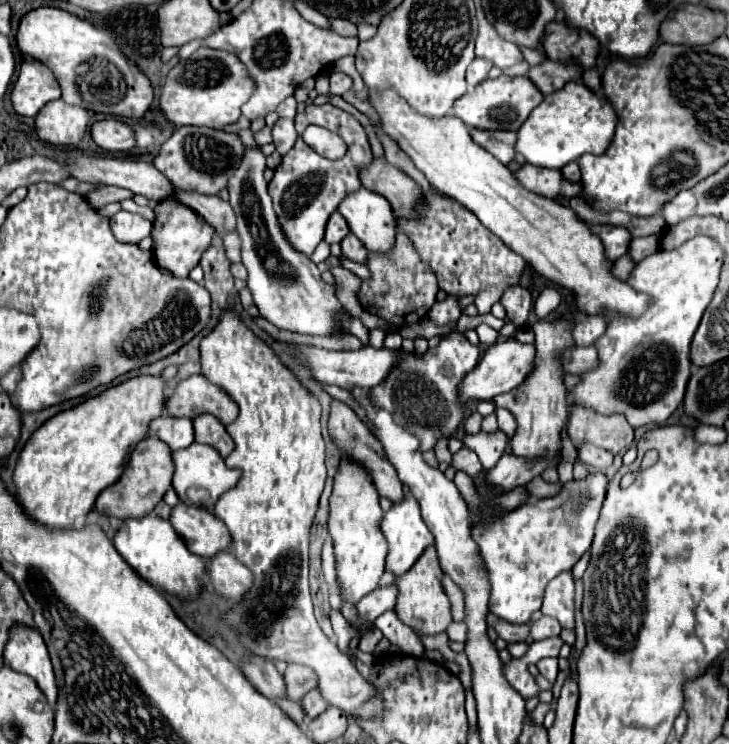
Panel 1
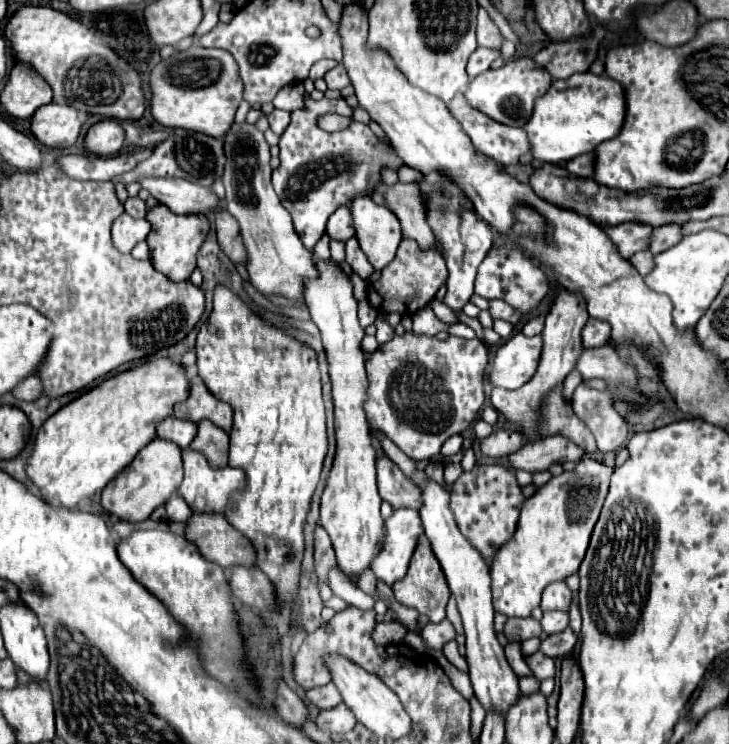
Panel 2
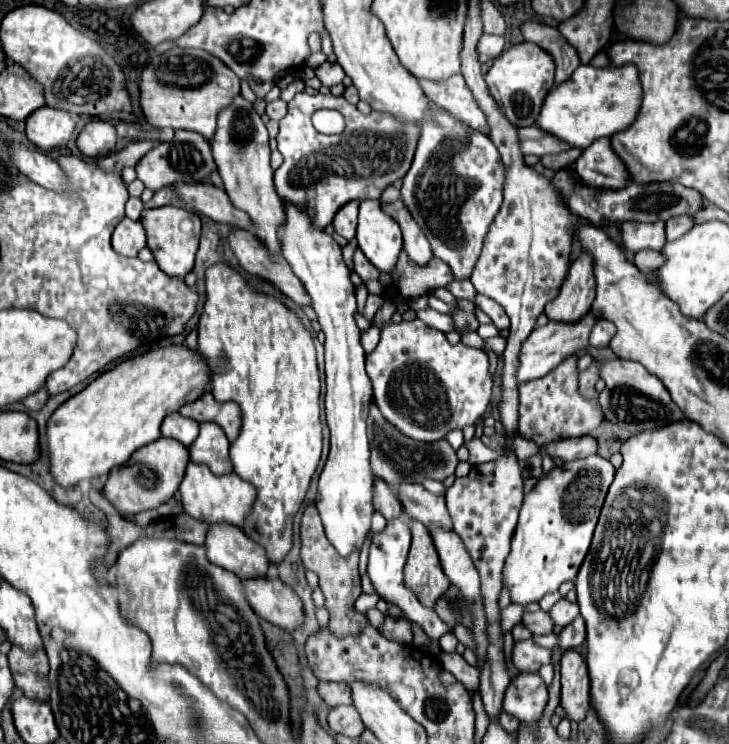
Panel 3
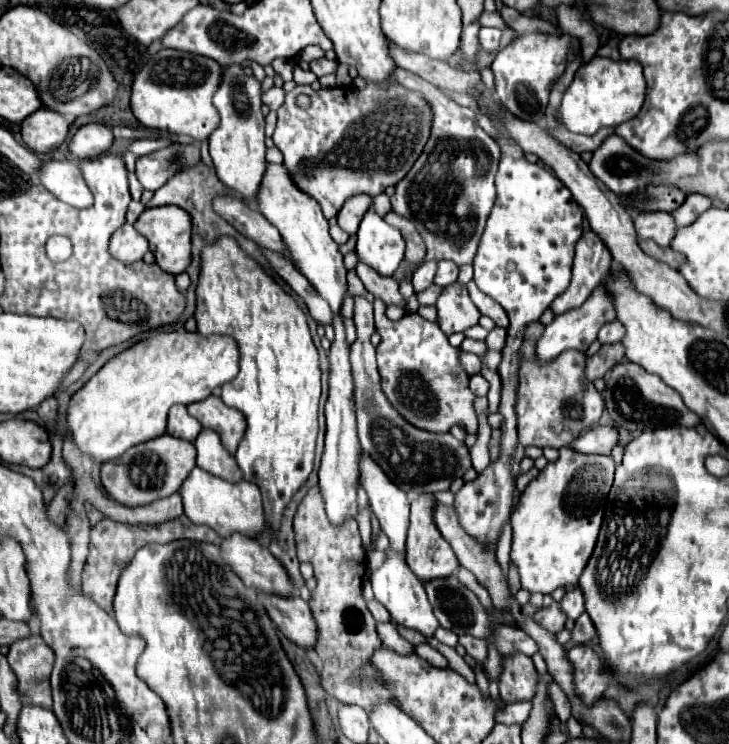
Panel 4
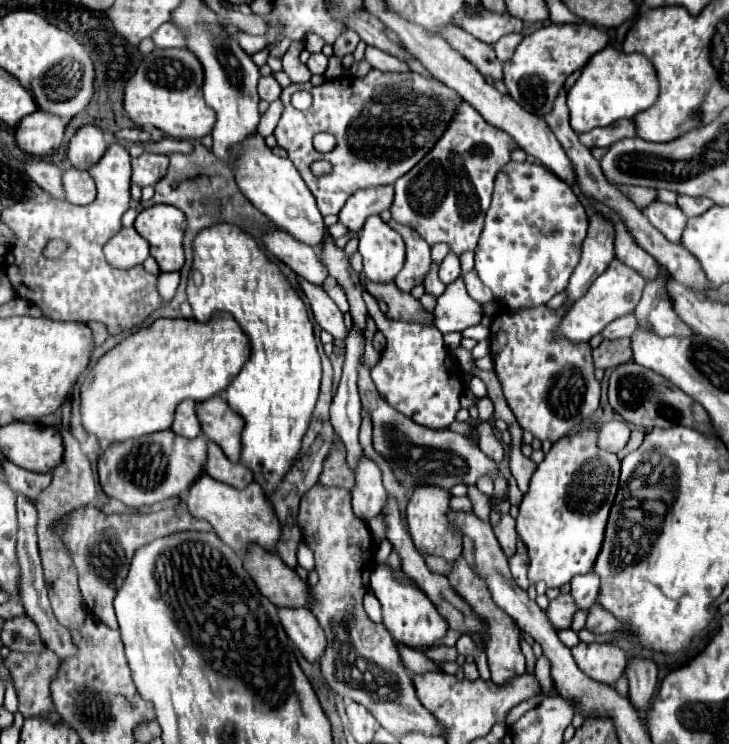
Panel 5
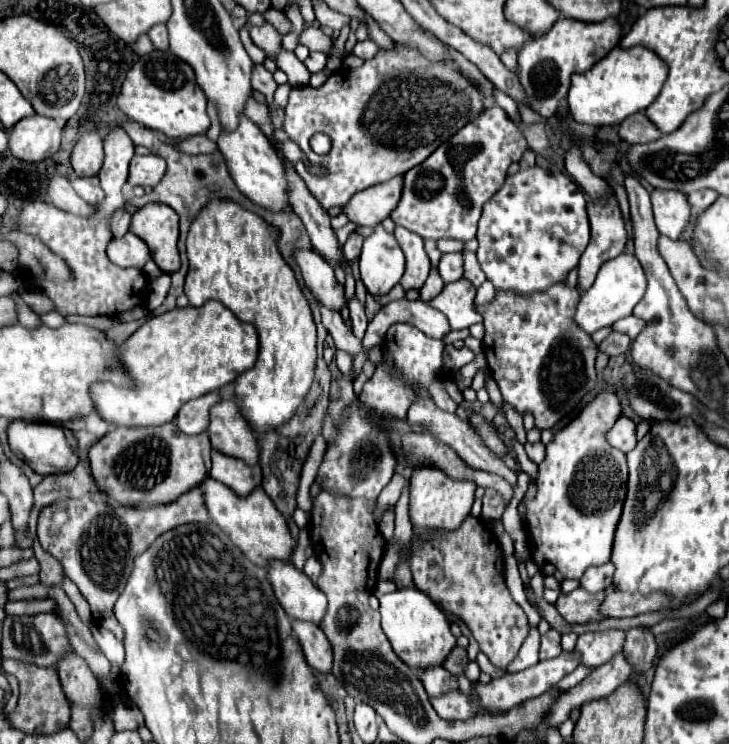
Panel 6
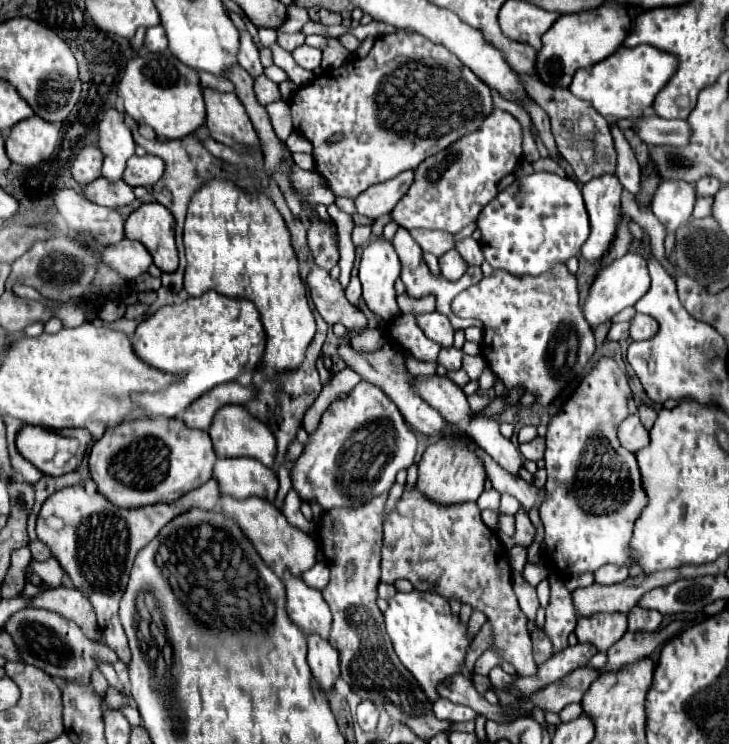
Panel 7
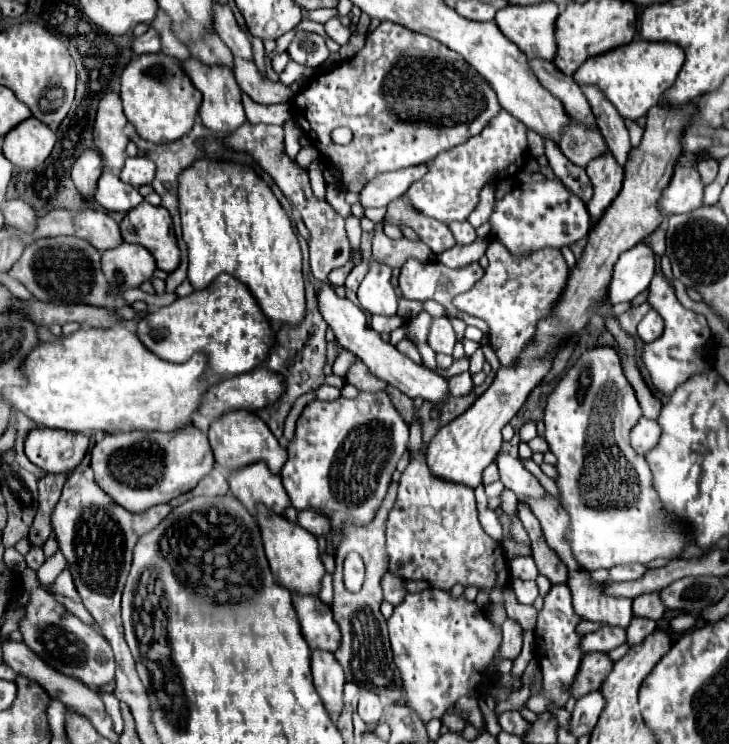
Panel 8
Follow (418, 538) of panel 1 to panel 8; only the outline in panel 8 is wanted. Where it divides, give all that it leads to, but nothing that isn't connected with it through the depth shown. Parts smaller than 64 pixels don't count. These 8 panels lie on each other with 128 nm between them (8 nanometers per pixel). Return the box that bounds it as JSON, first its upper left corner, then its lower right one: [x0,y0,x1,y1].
[388,588,512,722]

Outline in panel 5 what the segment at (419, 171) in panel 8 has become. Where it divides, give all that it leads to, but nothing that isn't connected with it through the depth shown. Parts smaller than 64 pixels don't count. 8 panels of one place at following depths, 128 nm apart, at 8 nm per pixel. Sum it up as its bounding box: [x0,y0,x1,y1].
[340,186,394,232]

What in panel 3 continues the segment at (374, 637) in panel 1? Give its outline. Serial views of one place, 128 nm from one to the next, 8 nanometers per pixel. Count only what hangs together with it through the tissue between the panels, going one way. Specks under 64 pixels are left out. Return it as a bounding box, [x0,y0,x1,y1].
[382,616,414,644]

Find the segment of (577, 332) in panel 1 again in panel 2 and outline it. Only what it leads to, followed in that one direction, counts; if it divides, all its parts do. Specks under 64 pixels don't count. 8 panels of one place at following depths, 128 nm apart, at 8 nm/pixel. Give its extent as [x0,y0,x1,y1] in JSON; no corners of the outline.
[582,318,610,348]

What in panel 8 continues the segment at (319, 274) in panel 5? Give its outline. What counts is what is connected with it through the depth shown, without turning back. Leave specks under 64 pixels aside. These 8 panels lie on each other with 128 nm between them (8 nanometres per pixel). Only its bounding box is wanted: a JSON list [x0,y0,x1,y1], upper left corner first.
[318,284,450,406]

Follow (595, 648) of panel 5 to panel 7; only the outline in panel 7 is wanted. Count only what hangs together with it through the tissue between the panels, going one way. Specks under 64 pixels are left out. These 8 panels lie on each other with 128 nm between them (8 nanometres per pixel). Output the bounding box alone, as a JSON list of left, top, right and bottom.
[574,614,626,652]

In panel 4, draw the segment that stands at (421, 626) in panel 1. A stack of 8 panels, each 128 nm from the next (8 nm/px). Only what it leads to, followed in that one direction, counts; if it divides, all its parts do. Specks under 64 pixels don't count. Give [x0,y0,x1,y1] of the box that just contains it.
[406,496,458,580]

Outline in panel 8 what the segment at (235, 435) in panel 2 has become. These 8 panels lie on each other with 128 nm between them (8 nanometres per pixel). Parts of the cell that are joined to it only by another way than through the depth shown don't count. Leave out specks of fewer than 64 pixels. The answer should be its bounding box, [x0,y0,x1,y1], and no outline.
[178,158,306,324]

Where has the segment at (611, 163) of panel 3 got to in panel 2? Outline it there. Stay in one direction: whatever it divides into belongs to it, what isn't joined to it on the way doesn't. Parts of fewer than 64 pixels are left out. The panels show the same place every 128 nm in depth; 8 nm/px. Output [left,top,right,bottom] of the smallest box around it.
[566,152,594,178]

